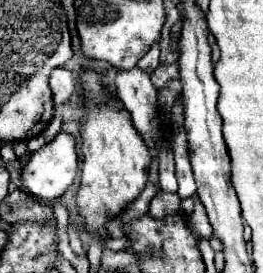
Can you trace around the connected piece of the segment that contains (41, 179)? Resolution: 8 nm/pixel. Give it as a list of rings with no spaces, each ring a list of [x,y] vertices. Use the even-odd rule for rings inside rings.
[[[59,133],[51,143],[43,145],[39,151],[35,151],[23,173],[21,173],[21,181],[23,181],[23,187],[33,193],[35,197],[43,199],[43,201],[53,201],[53,199],[59,199],[73,183],[75,179],[75,173],[77,173],[77,163],[79,163],[79,157],[77,157],[77,141],[71,133]]]

